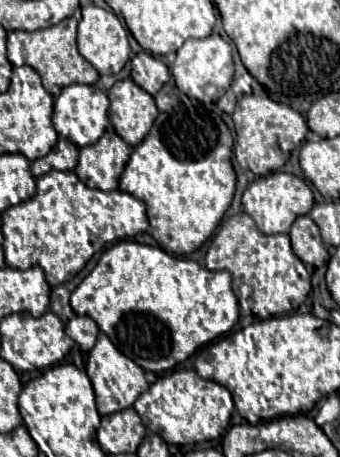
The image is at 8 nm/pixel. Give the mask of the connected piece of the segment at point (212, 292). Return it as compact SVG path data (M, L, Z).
M133 240L113 244L99 258L93 272L73 290L71 306L77 314L93 318L99 330L103 330L127 358L137 362L143 370L157 374L187 360L199 346L229 332L239 320L239 304L231 290L229 272L211 272L201 268L195 260L177 258L157 246Z

